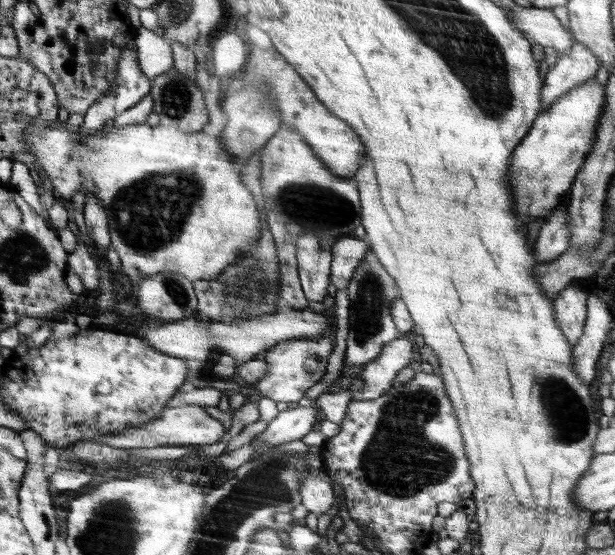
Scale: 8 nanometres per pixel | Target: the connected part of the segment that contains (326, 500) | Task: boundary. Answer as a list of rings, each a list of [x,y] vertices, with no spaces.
[[[304,475],[301,489],[302,505],[317,517],[334,510],[332,483],[322,481],[319,476]]]

